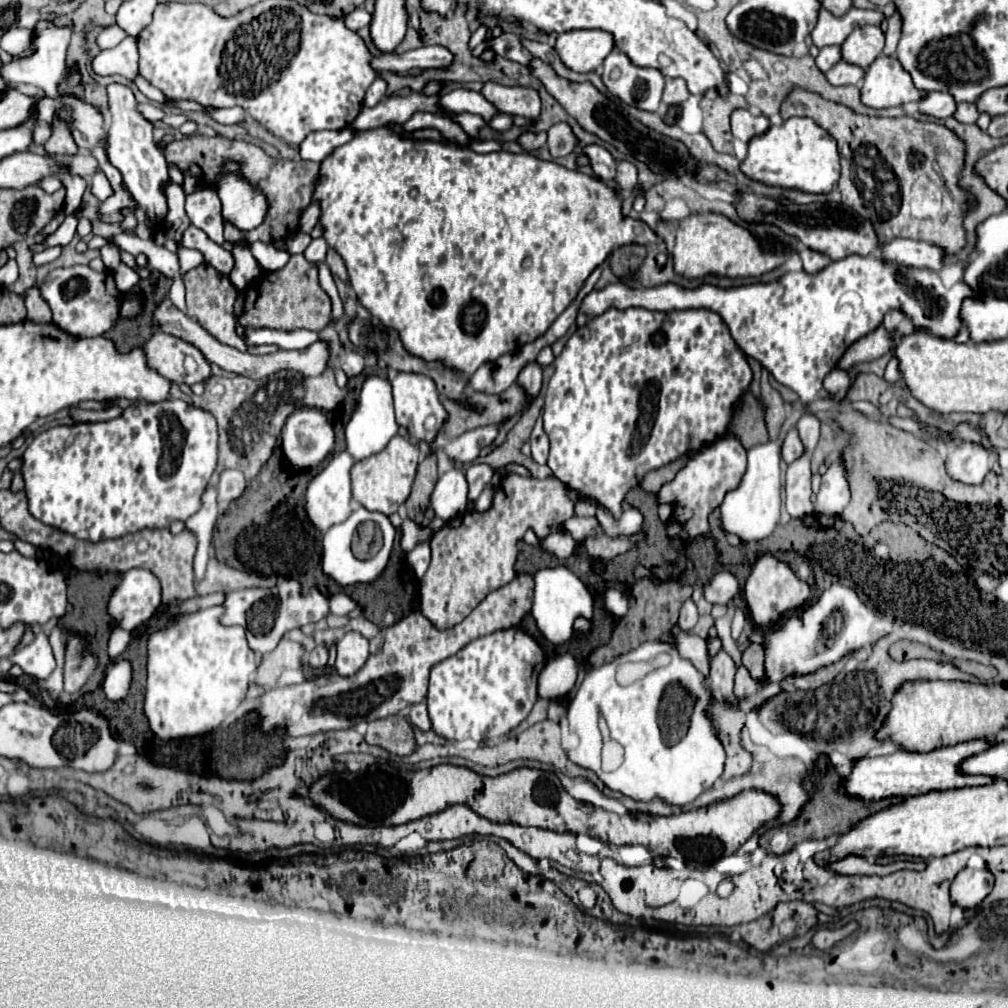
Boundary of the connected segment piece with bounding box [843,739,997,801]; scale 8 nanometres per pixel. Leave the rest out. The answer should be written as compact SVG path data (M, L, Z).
M967 741L953 747L941 747L929 753L915 753L915 751L897 751L885 757L865 757L859 759L851 771L851 775L843 781L845 791L849 795L861 795L865 801L879 801L887 797L911 797L923 795L929 791L945 791L945 789L959 789L969 785L989 785L995 777L989 775L965 775L961 771L961 763L969 755L977 755L987 751L989 747L997 745L997 741Z

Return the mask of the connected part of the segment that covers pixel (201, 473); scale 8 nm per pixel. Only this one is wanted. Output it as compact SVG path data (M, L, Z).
M165 399L159 403L135 403L135 405L129 405L127 409L123 409L123 413L111 421L57 425L57 427L51 427L47 431L35 435L33 441L29 443L29 447L23 451L21 461L23 461L23 465L21 465L19 473L23 475L29 511L35 519L39 519L45 525L51 525L55 529L61 529L69 535L75 535L77 539L85 539L85 541L93 541L93 543L103 541L103 539L117 539L117 537L123 537L129 533L137 533L141 529L165 529L175 519L185 521L187 517L191 517L193 513L197 513L201 509L203 491L217 467L217 421L209 411L189 405L181 399Z

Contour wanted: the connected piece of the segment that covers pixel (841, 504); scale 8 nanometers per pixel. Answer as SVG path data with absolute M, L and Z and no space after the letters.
M839 457L823 473L815 511L823 513L823 515L839 515L839 513L843 513L849 499L851 499L851 493L849 493L849 483L847 483L847 475L845 475L845 465L843 465L843 459Z

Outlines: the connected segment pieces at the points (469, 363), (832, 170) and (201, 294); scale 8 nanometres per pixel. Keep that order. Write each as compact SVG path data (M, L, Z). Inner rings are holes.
M387 127L357 133L349 143L329 153L321 163L321 175L313 199L321 203L319 223L325 227L327 243L343 257L349 279L353 283L351 287L361 305L381 323L397 329L401 341L405 343L405 347L409 347L409 351L413 351L413 355L421 355L423 359L441 359L447 367L459 369L467 377L473 375L485 361L495 361L497 357L515 351L517 347L531 343L539 335L543 335L551 327L551 323L575 301L587 277L611 255L613 249L627 243L647 245L659 239L657 233L641 219L623 215L623 199L617 195L615 189L605 185L597 177L565 169L551 161L541 161L537 157L531 157L529 153L515 155L507 151L497 151L479 155L457 145L399 139L399 135L393 135ZM411 189L417 189L417 197L411 197ZM527 257L531 259L529 267L523 265Z
M789 117L781 125L771 125L765 135L749 141L741 171L755 181L801 189L807 193L829 193L839 179L839 153L835 139L811 117Z
M203 263L195 269L191 269L183 277L183 281L185 281L185 289L187 289L187 311L185 313L189 317L193 317L203 329L207 329L217 341L221 341L229 347L235 347L239 351L247 351L247 345L241 339L241 335L237 335L237 329L233 323L233 303L235 303L237 291L231 285L229 277L215 271L209 263Z

